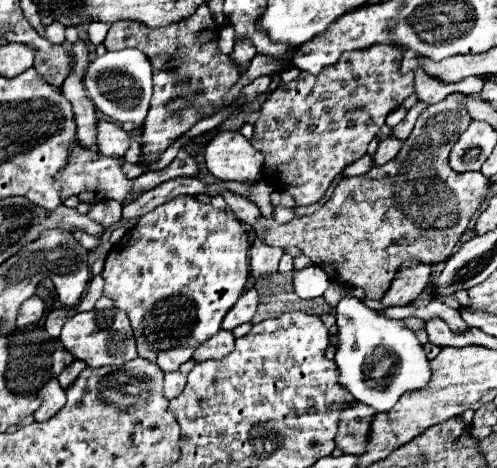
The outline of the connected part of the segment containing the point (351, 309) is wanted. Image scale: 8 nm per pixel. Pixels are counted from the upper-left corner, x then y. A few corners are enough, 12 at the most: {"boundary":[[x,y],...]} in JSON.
{"boundary":[[356,297],[335,307],[340,383],[390,411],[426,387],[414,331]]}

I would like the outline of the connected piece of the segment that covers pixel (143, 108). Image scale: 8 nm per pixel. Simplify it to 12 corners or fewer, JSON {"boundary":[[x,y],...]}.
{"boundary":[[132,47],[96,57],[84,87],[96,109],[140,131],[150,59]]}

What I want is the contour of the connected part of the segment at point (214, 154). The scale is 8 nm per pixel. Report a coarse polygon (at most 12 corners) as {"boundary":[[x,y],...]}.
{"boundary":[[240,131],[206,145],[206,167],[222,181],[262,177],[262,153]]}

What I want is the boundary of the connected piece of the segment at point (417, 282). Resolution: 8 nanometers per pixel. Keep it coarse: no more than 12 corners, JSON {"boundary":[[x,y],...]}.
{"boundary":[[408,261],[382,305],[408,305],[428,285],[430,265]]}

